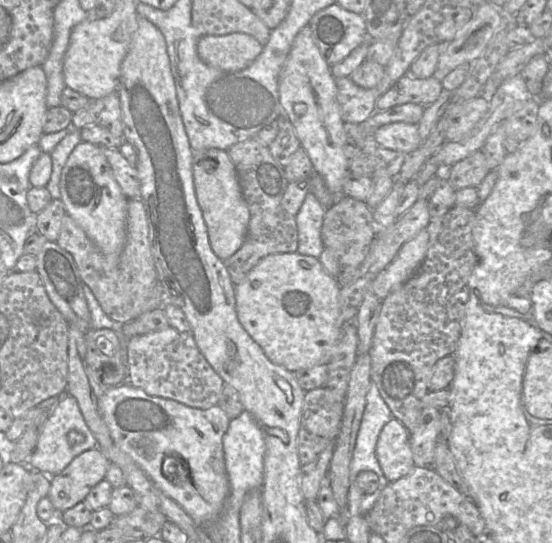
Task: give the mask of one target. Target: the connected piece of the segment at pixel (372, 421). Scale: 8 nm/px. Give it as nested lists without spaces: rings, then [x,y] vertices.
[[[373,381],[366,394],[366,405],[358,430],[356,444],[350,462],[350,483],[355,474],[361,471],[373,471],[379,479],[379,486],[373,494],[363,496],[360,505],[360,515],[366,517],[372,509],[382,490],[389,483],[376,457],[376,444],[383,427],[395,418],[381,397]]]

